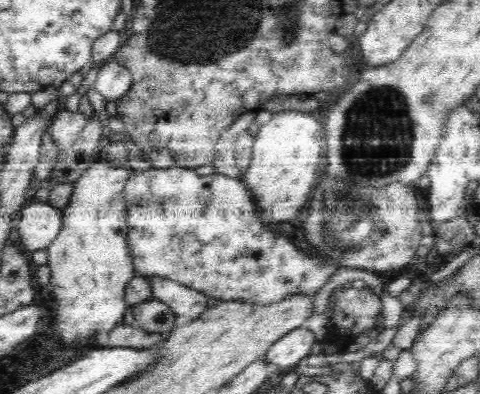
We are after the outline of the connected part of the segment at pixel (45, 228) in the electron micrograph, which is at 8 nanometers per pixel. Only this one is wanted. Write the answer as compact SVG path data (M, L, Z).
M30 200L22 210L22 219L18 219L20 245L28 249L28 254L36 249L47 249L56 239L61 228L61 209L52 207L47 202Z

